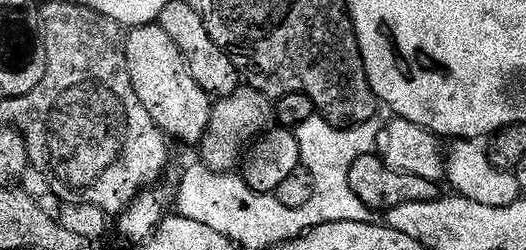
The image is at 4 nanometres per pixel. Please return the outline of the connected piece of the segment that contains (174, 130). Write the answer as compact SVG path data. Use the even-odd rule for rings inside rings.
M158 22L131 28L126 33L126 54L129 78L137 97L141 98L141 106L149 110L149 118L172 141L198 145L207 134L213 100L197 86L181 50L177 50L169 34L161 30Z

